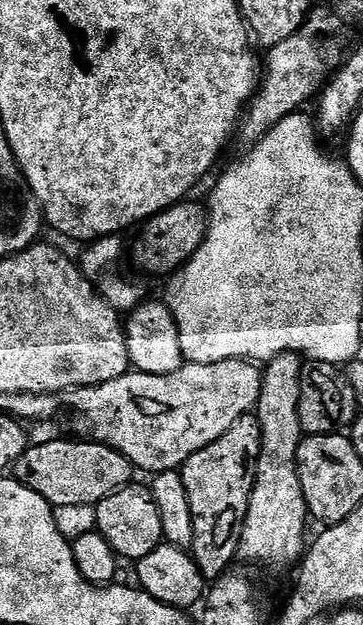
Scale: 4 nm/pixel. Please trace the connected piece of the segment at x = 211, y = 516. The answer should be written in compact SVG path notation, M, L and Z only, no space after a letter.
M253 414L246 415L224 437L212 441L200 453L188 457L188 461L180 468L184 487L188 489L188 505L192 505L192 529L194 530L194 545L192 554L200 569L202 576L208 581L217 581L231 570L234 559L239 558L238 545L242 542L242 530L246 524L246 512L244 510L244 492L248 487L248 475L246 479L246 466L257 464L262 452L262 430L257 418Z

